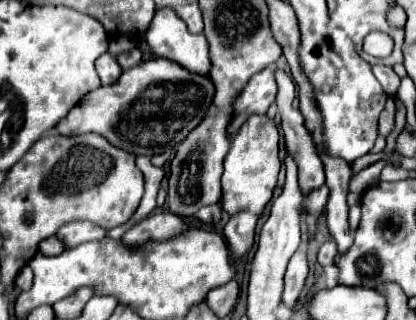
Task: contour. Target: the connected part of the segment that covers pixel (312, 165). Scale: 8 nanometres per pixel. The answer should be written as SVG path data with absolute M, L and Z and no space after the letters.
M274 70L276 74L276 82L278 82L278 114L282 118L282 130L284 130L284 138L286 138L286 148L290 152L290 156L294 158L296 166L298 166L298 184L300 184L300 192L306 196L310 190L316 190L324 184L324 164L316 152L316 146L312 142L312 136L304 124L304 116L300 110L292 108L292 100L296 96L296 86L290 78L290 74L282 72L282 70Z

